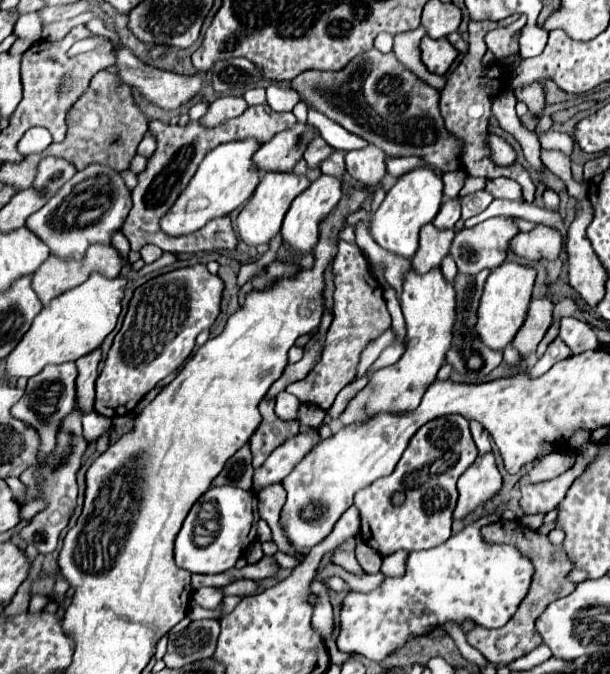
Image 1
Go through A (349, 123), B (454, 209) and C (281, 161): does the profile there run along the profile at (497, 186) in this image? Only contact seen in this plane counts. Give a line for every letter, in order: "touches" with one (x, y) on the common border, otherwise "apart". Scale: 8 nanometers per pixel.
A: apart
B: apart
C: apart

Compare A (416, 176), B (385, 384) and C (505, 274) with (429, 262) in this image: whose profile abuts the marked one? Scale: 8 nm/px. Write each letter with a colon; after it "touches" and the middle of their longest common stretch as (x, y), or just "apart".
A: touches (419, 238)
B: touches (424, 273)
C: apart

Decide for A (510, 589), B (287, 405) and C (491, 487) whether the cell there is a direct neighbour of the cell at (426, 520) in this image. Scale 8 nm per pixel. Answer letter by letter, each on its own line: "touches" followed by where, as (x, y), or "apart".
A: touches (431, 547)
B: apart
C: touches (456, 486)

